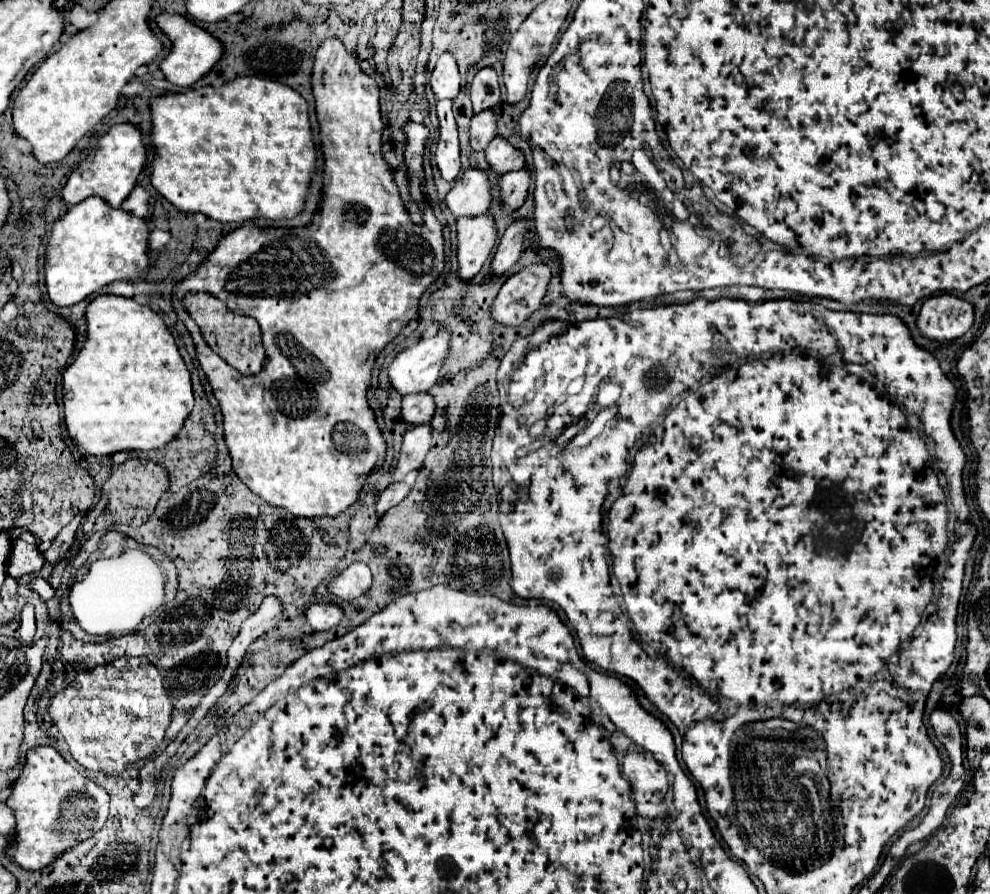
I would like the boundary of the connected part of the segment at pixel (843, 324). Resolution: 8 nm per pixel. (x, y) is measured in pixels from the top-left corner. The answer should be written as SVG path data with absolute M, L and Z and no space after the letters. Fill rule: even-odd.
M823 309L821 313L827 327L831 327L839 339L843 357L849 355L849 361L855 361L877 375L885 385L887 393L897 397L905 405L909 413L921 415L923 434L927 438L927 445L933 458L937 457L937 467L943 469L947 479L947 491L957 517L969 517L965 491L963 491L963 467L965 467L965 453L951 431L951 413L957 401L957 389L943 373L939 359L921 349L913 337L909 327L895 315L877 315L877 313L853 313L853 311L829 311ZM947 401L947 403L945 403Z

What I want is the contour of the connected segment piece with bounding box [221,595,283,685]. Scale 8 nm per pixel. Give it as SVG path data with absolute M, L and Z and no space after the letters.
M269 595L263 599L261 607L241 625L241 631L239 635L235 637L233 645L229 647L227 651L227 669L225 669L225 675L221 679L223 685L229 685L229 681L233 679L237 667L241 665L243 657L245 657L245 651L247 647L263 637L271 627L275 627L279 621L283 619L283 605L281 601L275 597L275 595Z

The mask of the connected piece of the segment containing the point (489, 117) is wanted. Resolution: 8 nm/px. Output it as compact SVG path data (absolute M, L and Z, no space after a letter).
M485 109L471 119L471 147L475 151L483 151L497 135L497 119L499 115L493 109Z

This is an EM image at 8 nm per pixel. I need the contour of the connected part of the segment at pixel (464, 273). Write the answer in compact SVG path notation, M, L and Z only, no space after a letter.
M487 211L475 217L457 219L457 239L459 239L459 275L469 281L479 273L491 249L497 243L495 217Z

